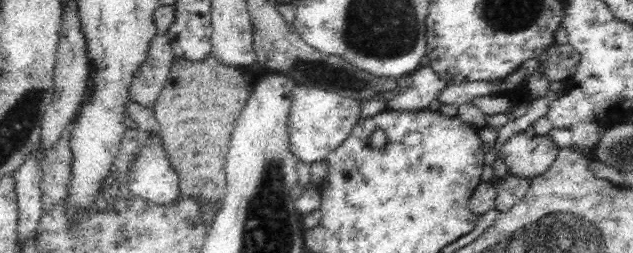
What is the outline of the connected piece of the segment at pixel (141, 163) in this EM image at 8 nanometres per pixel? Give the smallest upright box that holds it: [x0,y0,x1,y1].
[126,134,180,206]

